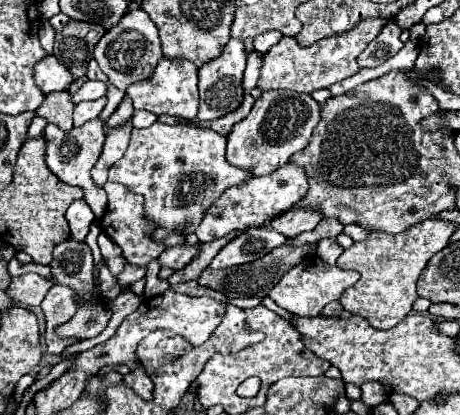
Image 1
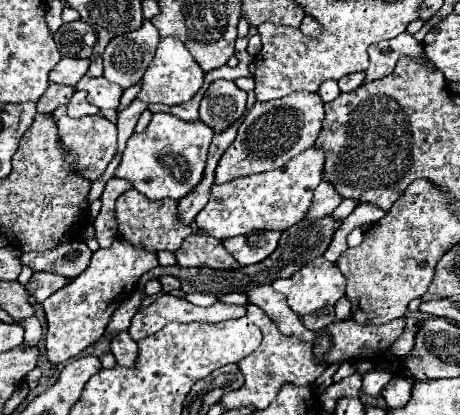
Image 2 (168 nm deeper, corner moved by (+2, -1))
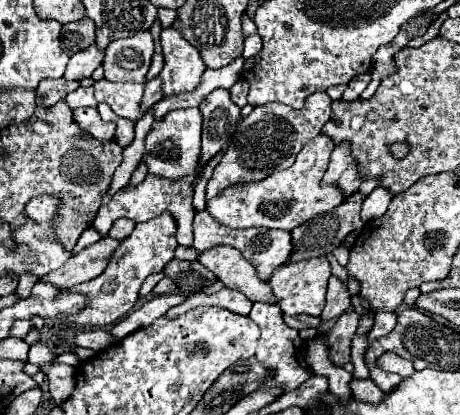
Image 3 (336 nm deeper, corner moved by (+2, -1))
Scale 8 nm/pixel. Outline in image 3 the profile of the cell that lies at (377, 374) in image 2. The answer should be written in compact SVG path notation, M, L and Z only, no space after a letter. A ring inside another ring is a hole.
M386 352L386 354L382 354L382 356L376 360L376 366L380 366L380 370L384 368L386 372L396 372L396 374L400 374L400 376L404 376L404 378L414 374L412 362L400 358L400 356L394 354L394 352Z

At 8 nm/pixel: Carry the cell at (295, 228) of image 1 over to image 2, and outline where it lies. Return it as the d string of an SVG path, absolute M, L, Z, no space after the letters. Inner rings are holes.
M322 180L316 188L314 204L312 204L312 210L308 212L308 218L330 216L338 208L340 202L342 202L342 196L336 192L336 188L328 180Z

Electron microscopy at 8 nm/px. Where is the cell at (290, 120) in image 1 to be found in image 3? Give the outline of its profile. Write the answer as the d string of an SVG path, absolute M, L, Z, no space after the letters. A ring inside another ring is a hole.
M326 92L310 94L300 110L294 110L284 104L264 104L254 108L246 118L242 118L236 126L232 142L224 152L222 160L212 172L212 178L206 186L206 198L214 198L224 188L238 182L256 182L272 172L284 170L292 166L298 150L310 142L314 136L322 132L322 126L330 120L330 96Z

